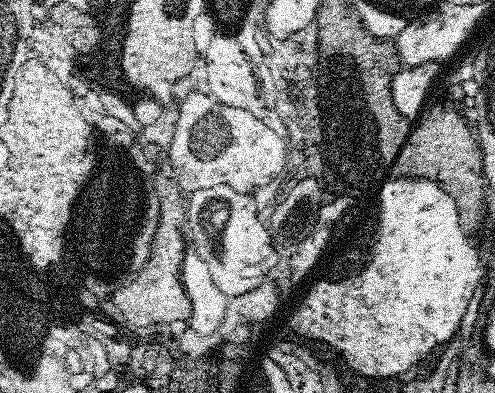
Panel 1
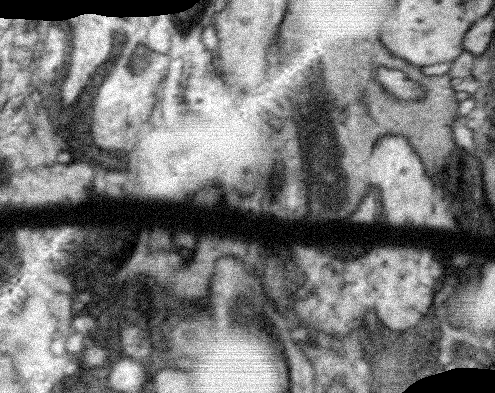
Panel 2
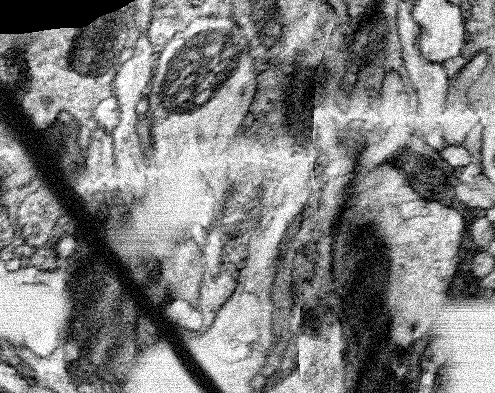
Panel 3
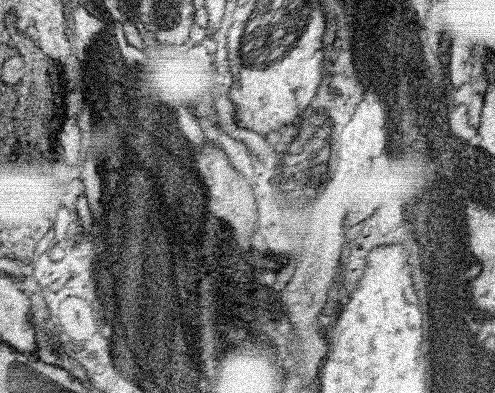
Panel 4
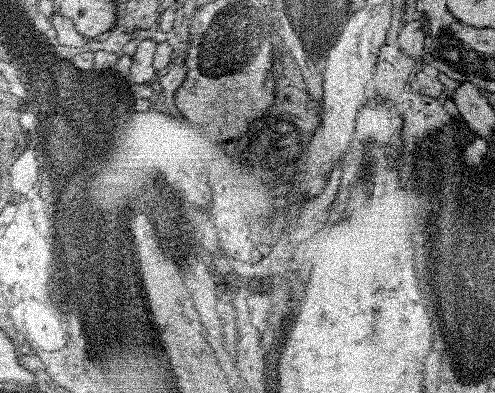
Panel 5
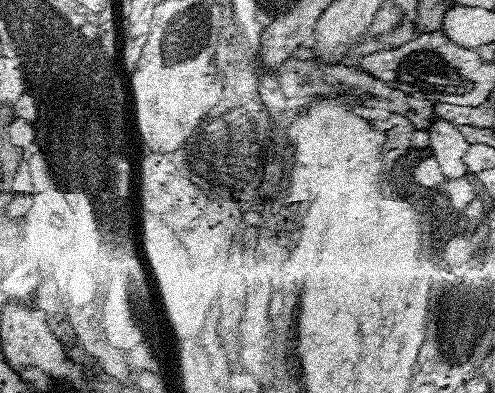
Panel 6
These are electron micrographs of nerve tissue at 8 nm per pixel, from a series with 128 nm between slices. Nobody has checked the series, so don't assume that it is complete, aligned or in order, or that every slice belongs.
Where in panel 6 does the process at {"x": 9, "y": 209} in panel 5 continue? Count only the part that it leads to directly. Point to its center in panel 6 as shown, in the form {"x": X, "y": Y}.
{"x": 22, "y": 203}

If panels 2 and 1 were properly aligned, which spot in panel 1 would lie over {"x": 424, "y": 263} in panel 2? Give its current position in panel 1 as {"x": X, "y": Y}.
{"x": 407, "y": 321}

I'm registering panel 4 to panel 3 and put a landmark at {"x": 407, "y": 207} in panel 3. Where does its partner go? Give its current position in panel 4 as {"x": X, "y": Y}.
{"x": 463, "y": 199}

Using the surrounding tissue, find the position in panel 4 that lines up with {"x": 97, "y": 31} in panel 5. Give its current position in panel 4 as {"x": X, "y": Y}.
{"x": 132, "y": 10}

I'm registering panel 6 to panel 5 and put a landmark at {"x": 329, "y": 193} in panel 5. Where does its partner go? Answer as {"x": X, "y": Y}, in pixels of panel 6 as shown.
{"x": 293, "y": 167}

